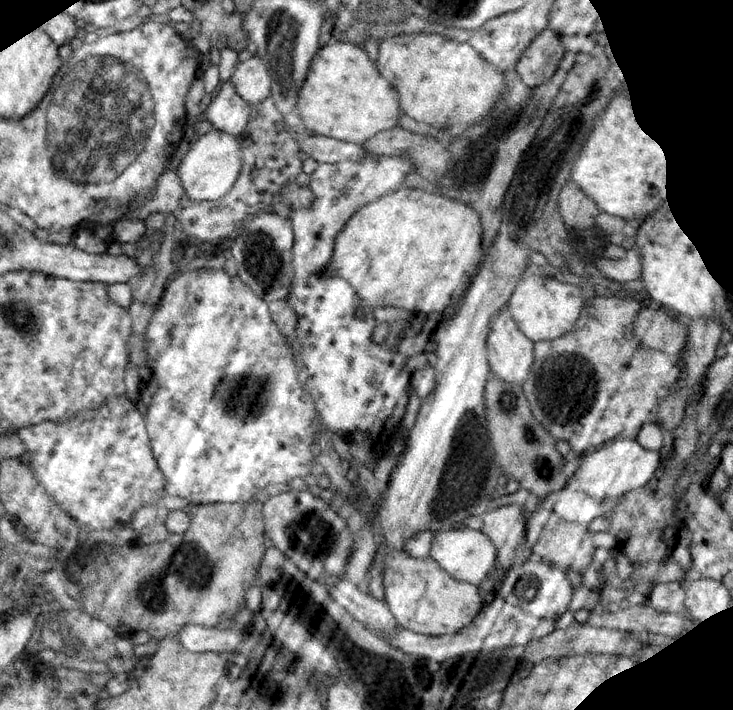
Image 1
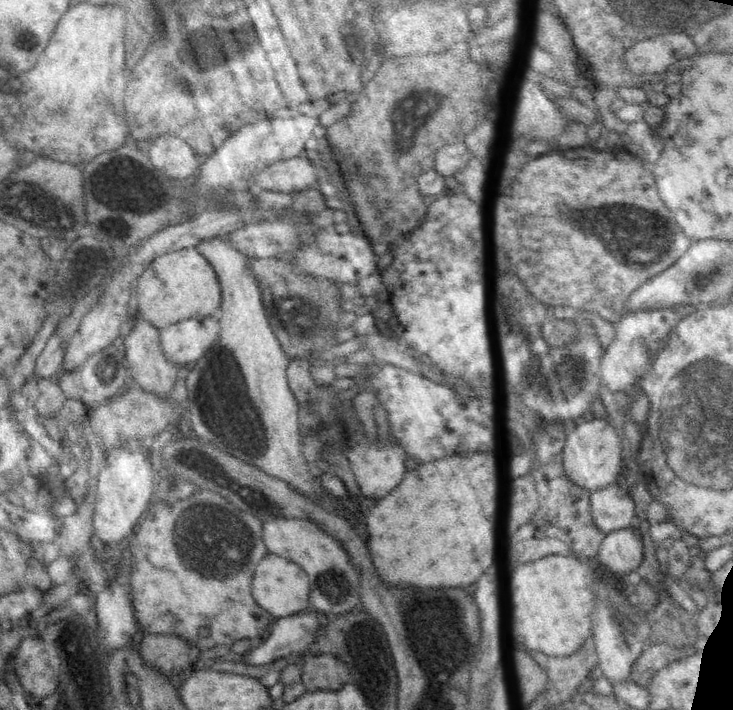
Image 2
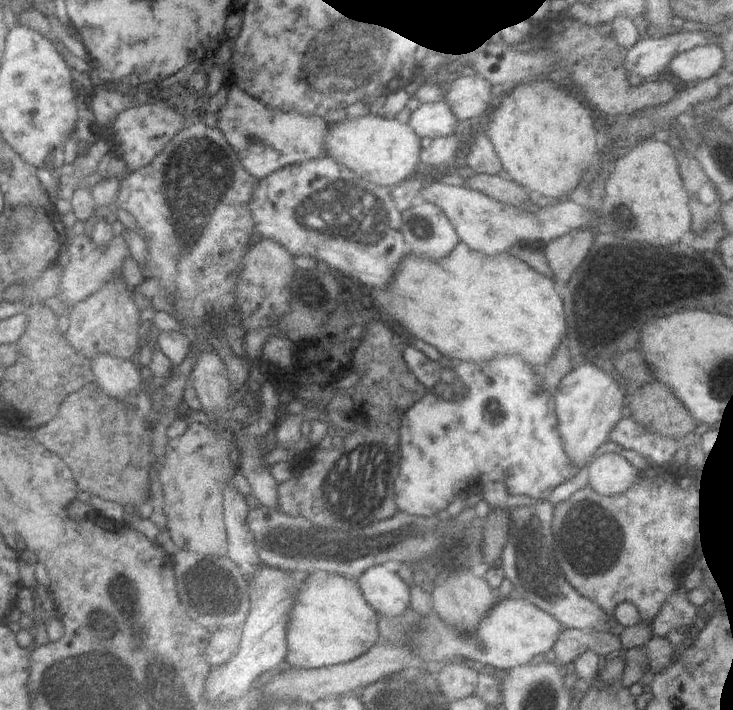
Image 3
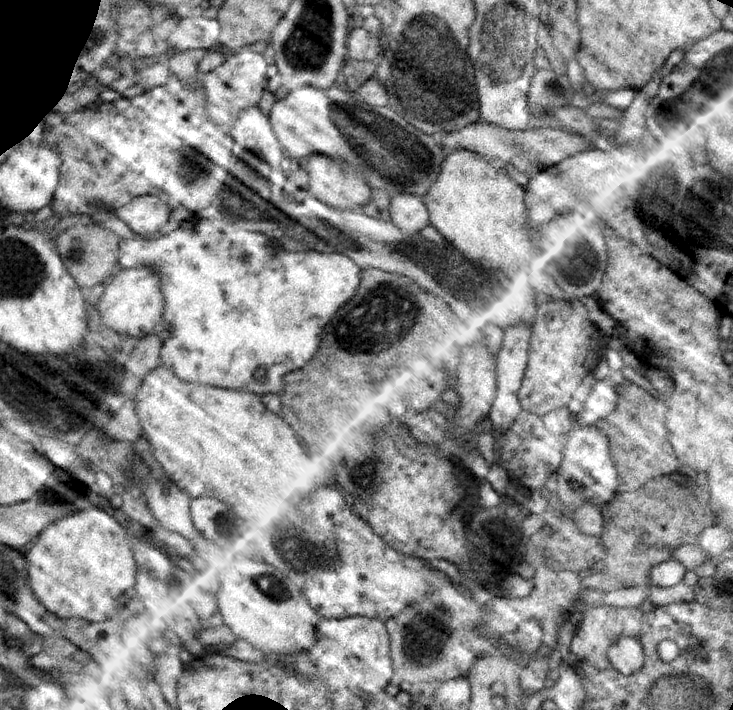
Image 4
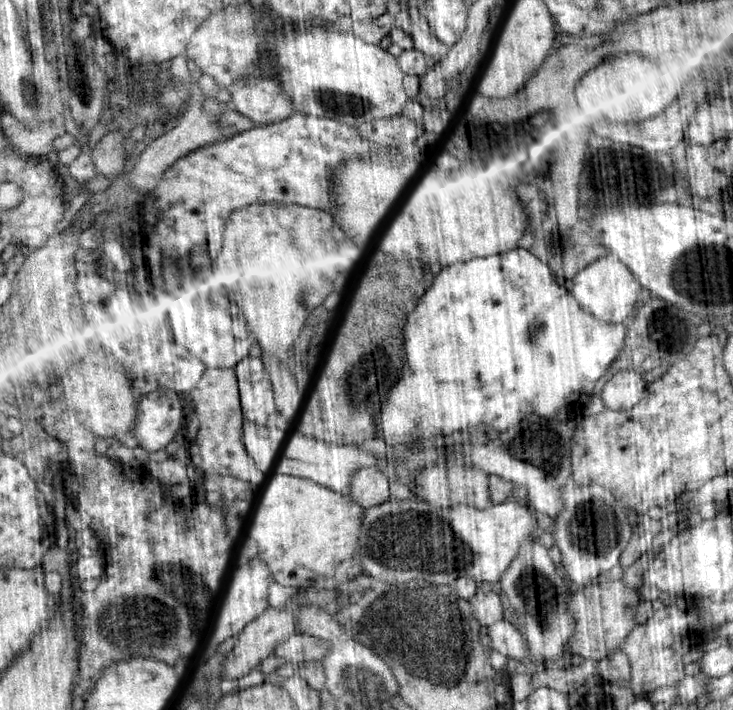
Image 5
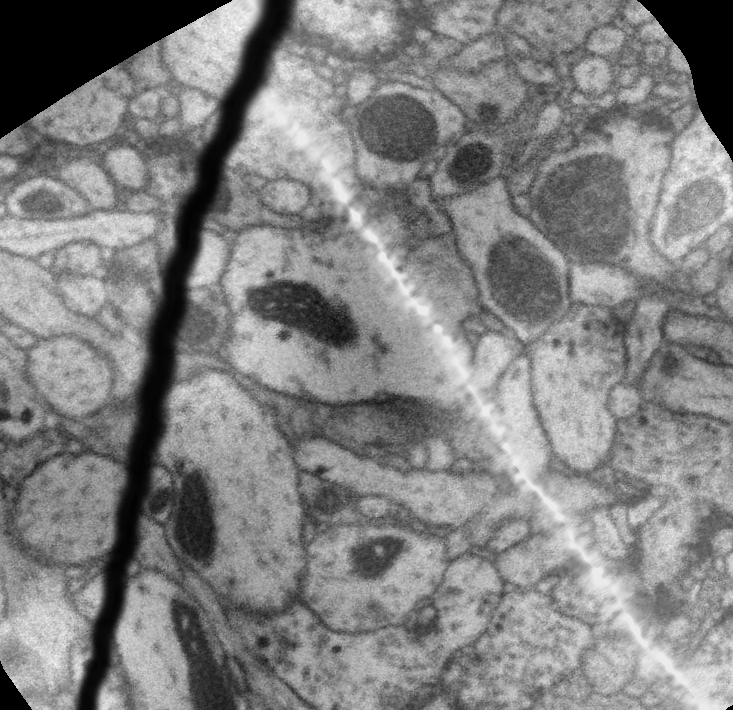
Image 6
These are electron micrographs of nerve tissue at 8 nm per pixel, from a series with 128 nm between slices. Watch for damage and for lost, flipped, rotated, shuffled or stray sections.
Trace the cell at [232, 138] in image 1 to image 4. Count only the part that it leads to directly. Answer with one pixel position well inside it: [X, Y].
[259, 603]

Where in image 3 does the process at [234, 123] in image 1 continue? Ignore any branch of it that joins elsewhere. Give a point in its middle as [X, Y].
[431, 120]

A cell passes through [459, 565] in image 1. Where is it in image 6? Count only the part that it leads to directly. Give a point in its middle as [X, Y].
[494, 352]

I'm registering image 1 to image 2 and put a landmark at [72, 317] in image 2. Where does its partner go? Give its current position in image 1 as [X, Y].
[523, 643]

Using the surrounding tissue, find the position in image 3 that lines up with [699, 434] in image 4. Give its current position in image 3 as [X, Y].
[31, 475]

